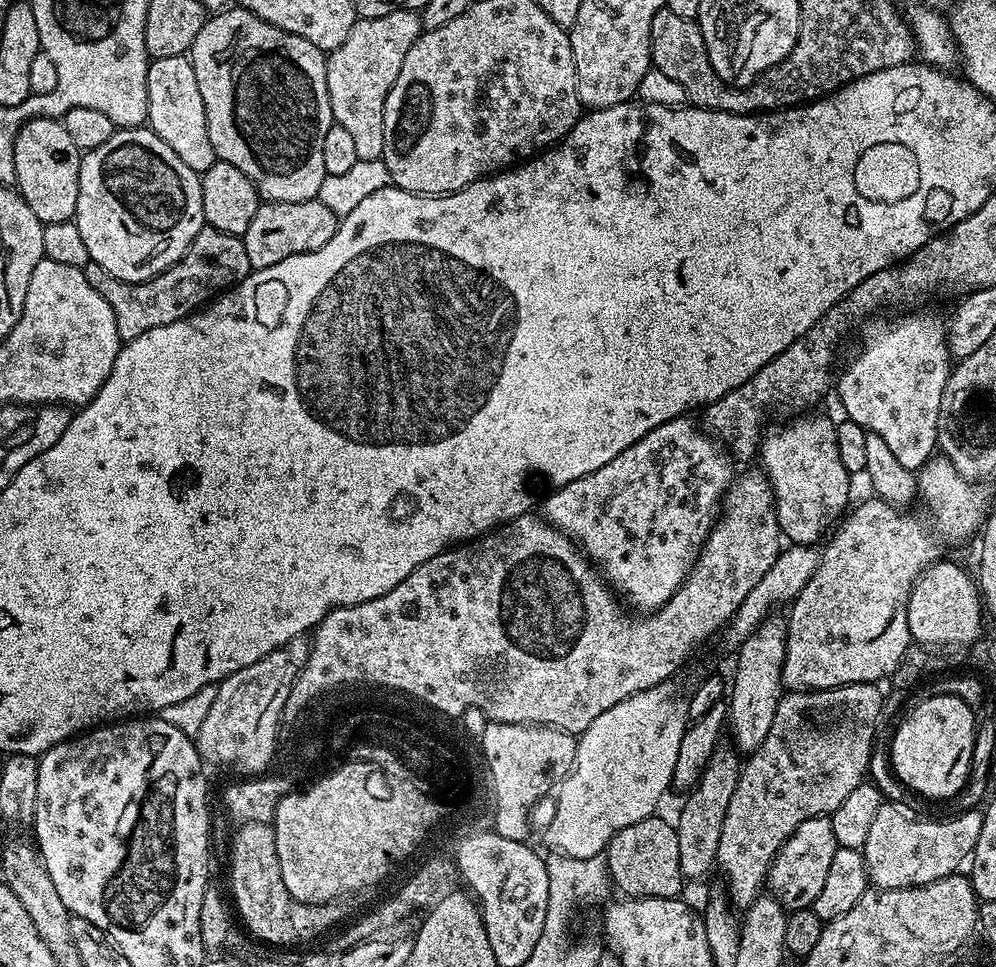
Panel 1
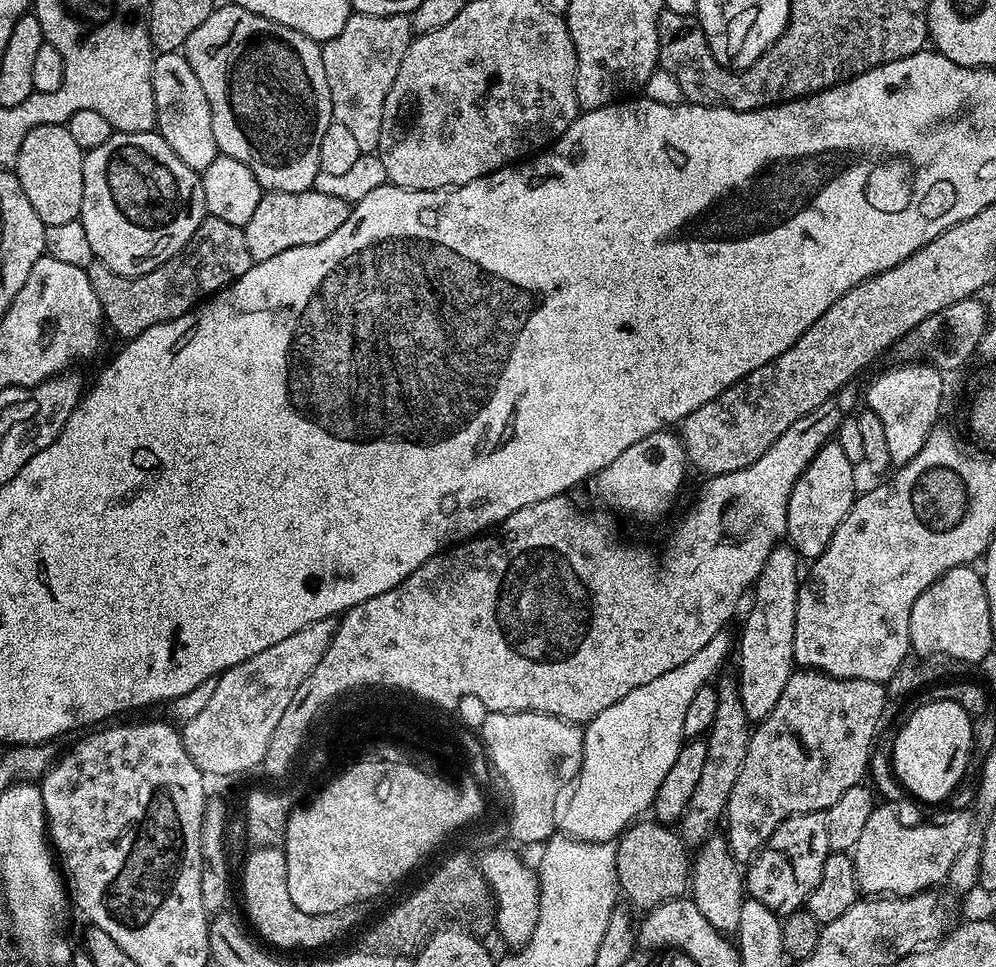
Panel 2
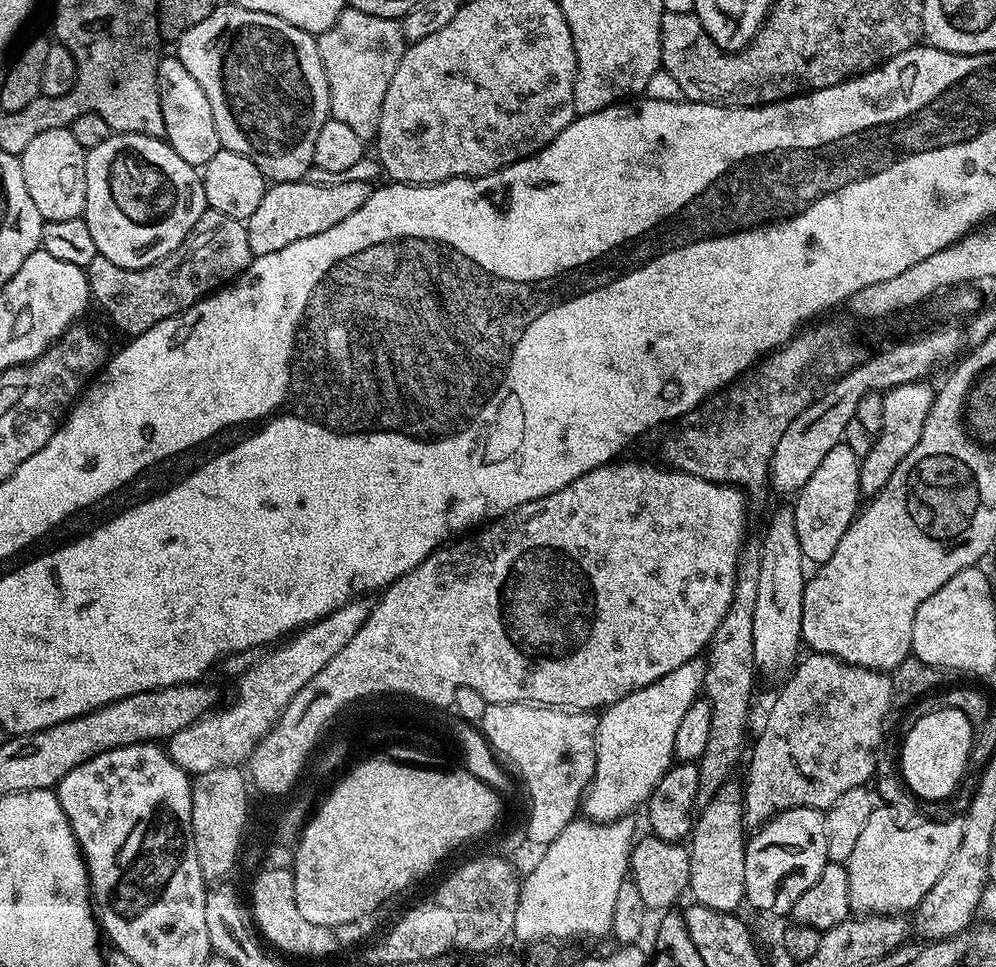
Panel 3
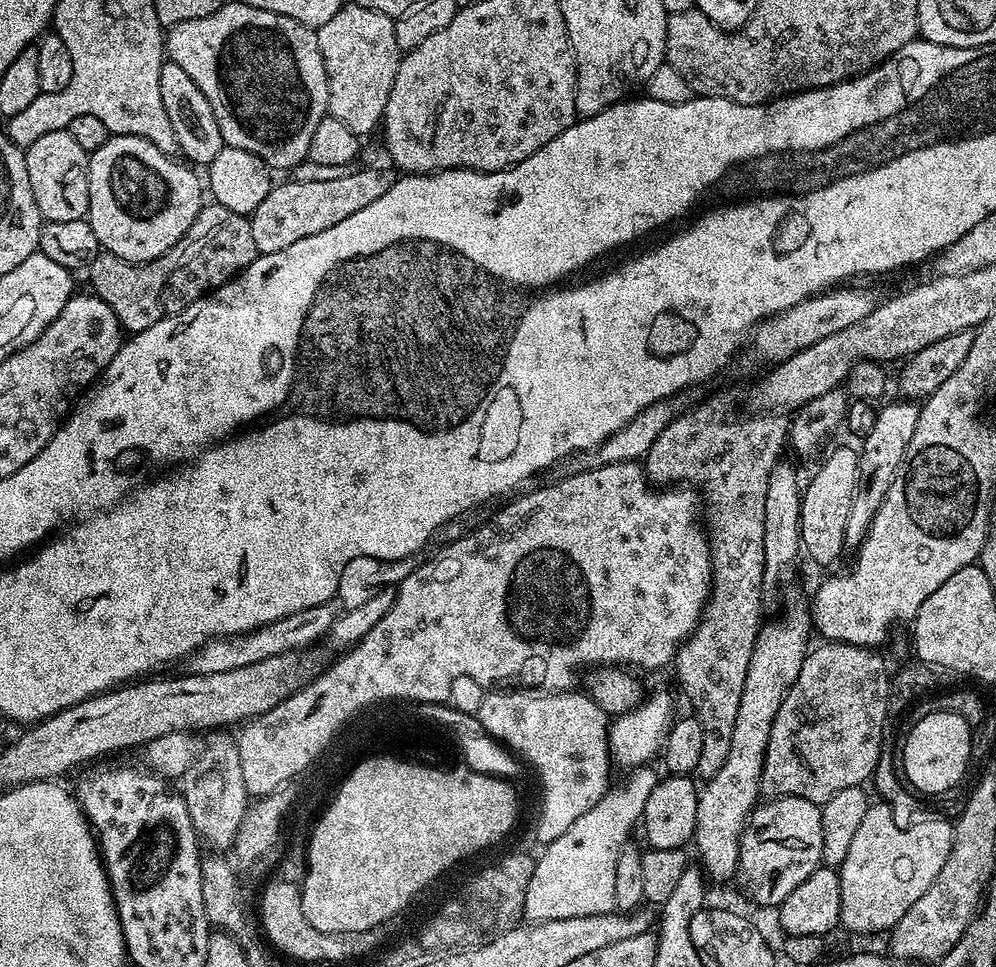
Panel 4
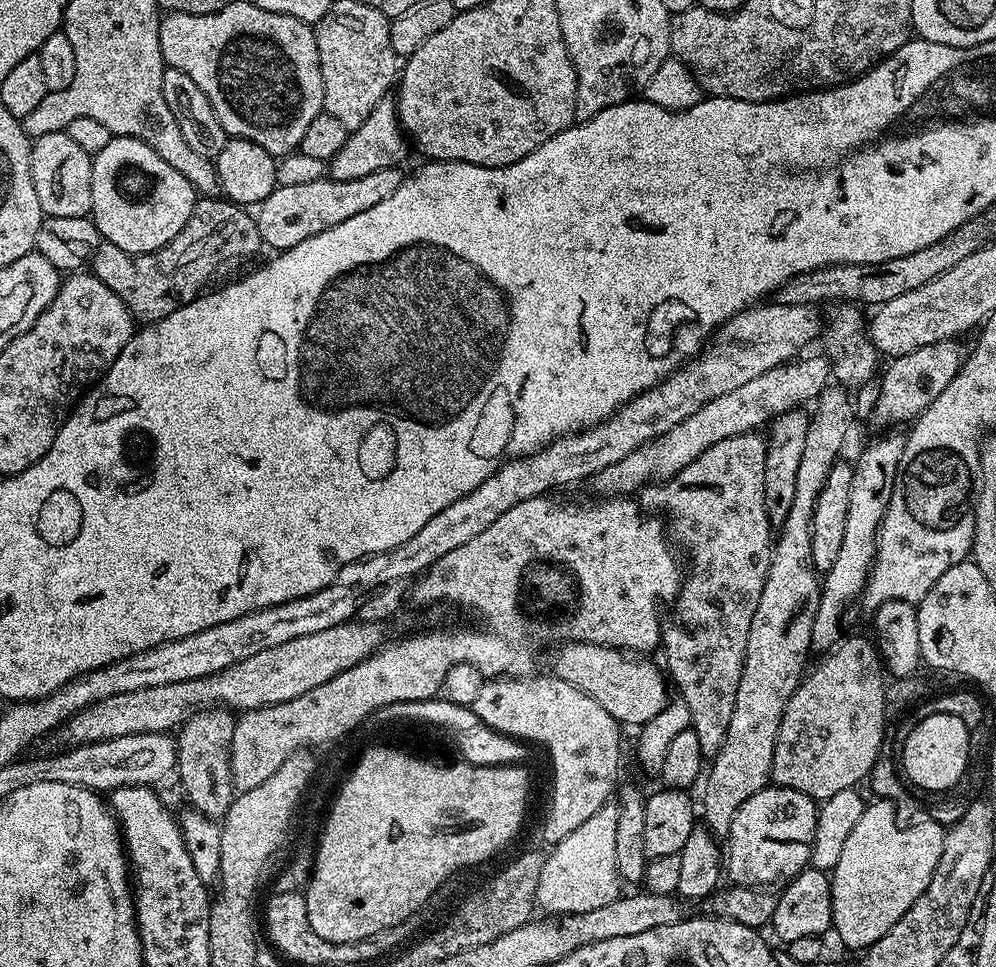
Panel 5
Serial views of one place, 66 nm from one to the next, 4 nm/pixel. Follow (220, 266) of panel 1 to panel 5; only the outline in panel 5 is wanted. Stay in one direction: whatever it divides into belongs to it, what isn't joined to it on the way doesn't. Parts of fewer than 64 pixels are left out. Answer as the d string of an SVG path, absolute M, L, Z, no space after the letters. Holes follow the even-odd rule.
M208 194L197 199L186 226L158 250L131 256L107 242L98 246L90 261L90 271L122 298L133 321L147 326L174 314L174 310L193 300L193 294L203 289L200 287L219 270L220 264L244 260L262 248L255 215L227 198L216 198Z

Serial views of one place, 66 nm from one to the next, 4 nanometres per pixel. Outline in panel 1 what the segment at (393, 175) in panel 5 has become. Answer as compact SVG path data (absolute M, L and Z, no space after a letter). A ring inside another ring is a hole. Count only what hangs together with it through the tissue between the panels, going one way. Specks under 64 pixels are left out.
M317 198L306 202L264 202L259 210L250 218L250 226L246 226L242 237L246 246L246 258L250 258L253 270L274 266L274 262L282 262L282 258L290 258L294 254L306 254L326 246L330 238L334 238L338 227L338 218L330 206L326 206Z

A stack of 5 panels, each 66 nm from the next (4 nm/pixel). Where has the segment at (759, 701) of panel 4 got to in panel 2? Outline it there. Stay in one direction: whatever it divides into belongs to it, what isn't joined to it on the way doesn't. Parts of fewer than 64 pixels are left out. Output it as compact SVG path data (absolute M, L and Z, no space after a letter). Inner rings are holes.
M713 834L699 845L690 864L690 896L698 910L706 914L710 926L725 934L735 933L738 918L742 918L742 906L746 899L746 876L741 865L732 857L732 851L723 835Z

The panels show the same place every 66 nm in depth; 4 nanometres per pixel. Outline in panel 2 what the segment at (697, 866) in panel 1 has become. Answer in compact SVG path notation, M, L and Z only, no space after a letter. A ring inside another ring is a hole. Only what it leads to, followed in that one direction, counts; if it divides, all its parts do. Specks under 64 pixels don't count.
M721 679L715 685L718 694L718 714L714 714L714 722L706 734L708 749L706 763L702 775L698 778L698 786L694 786L694 795L686 806L684 816L678 822L678 831L681 840L688 846L699 846L713 835L712 828L721 823L724 809L728 806L730 790L734 790L734 782L738 773L742 771L742 761L746 758L746 746L752 737L750 721L746 710L742 706L740 686L735 679ZM721 683L721 684L720 684Z

